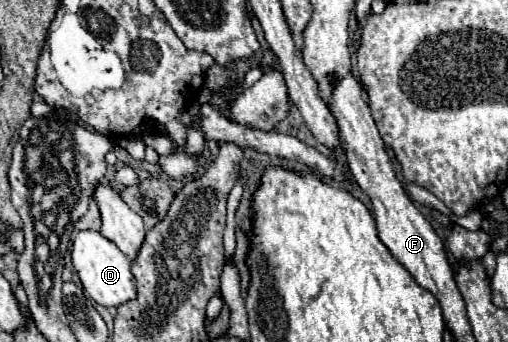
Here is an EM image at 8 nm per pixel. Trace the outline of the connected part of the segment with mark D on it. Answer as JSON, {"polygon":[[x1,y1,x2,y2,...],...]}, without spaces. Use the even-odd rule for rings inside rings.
{"polygon":[[79,231,71,251,73,267,83,283,85,293,103,307,119,307,135,297,135,277,131,273,131,261,119,251,115,243,105,239,99,231]]}

